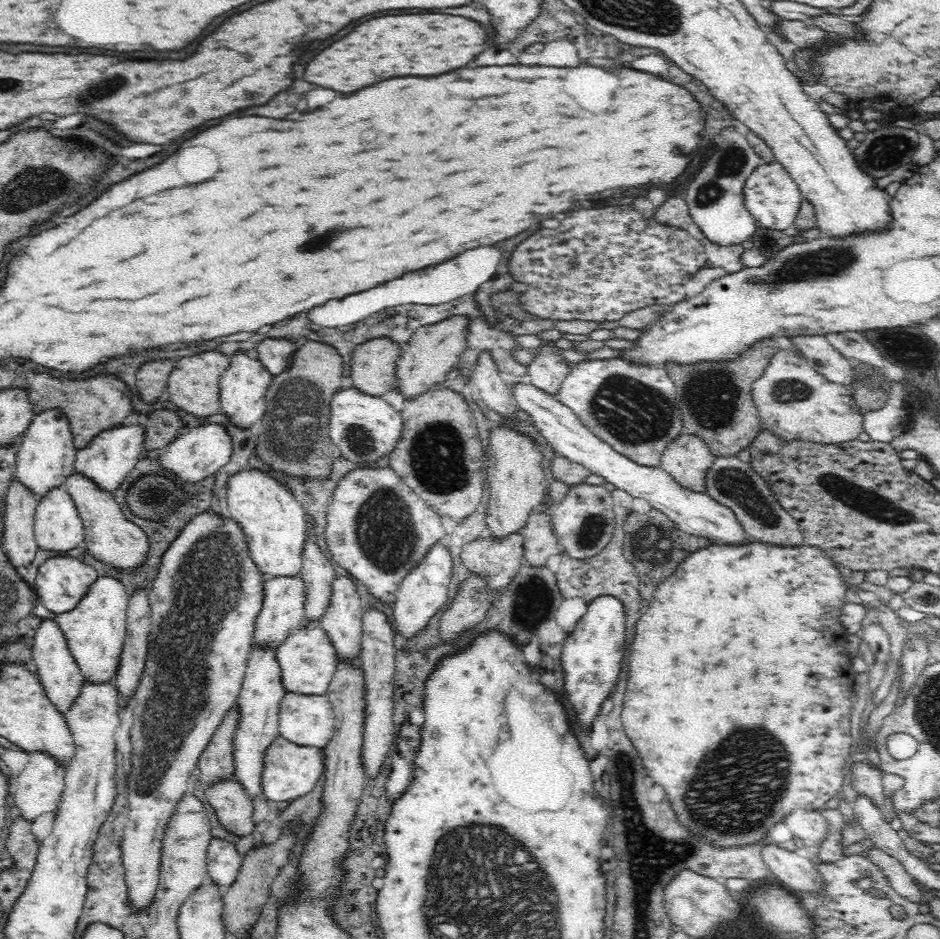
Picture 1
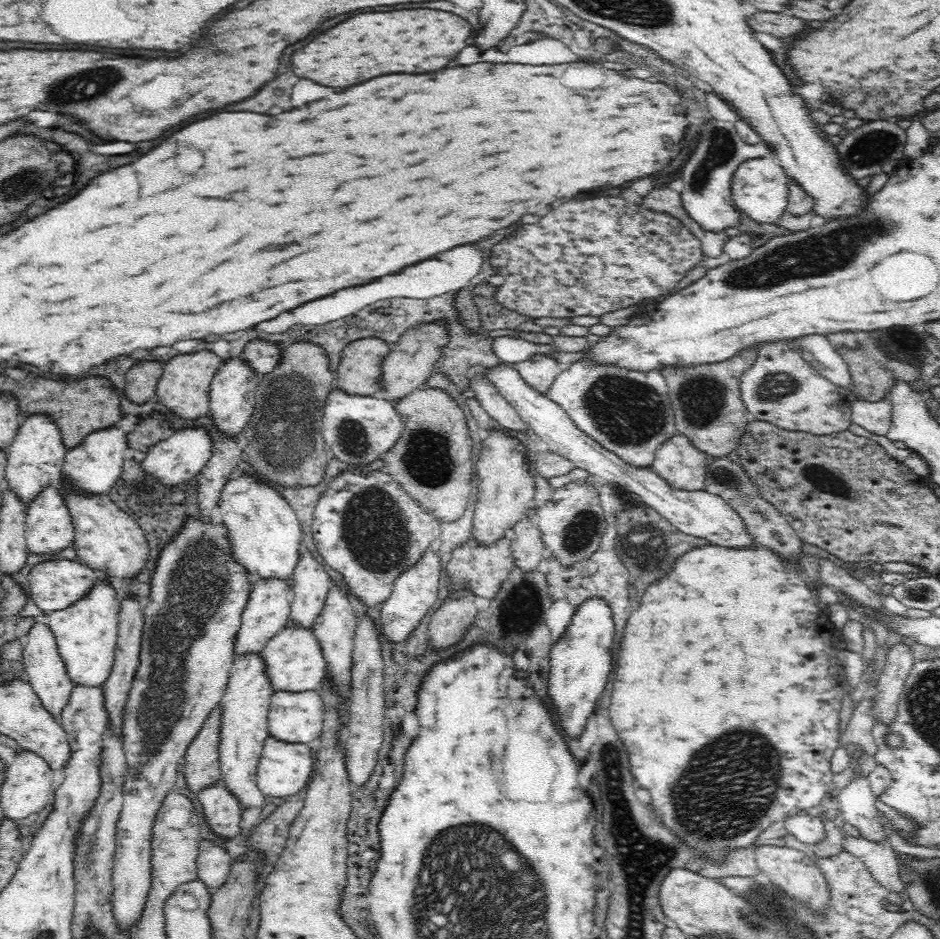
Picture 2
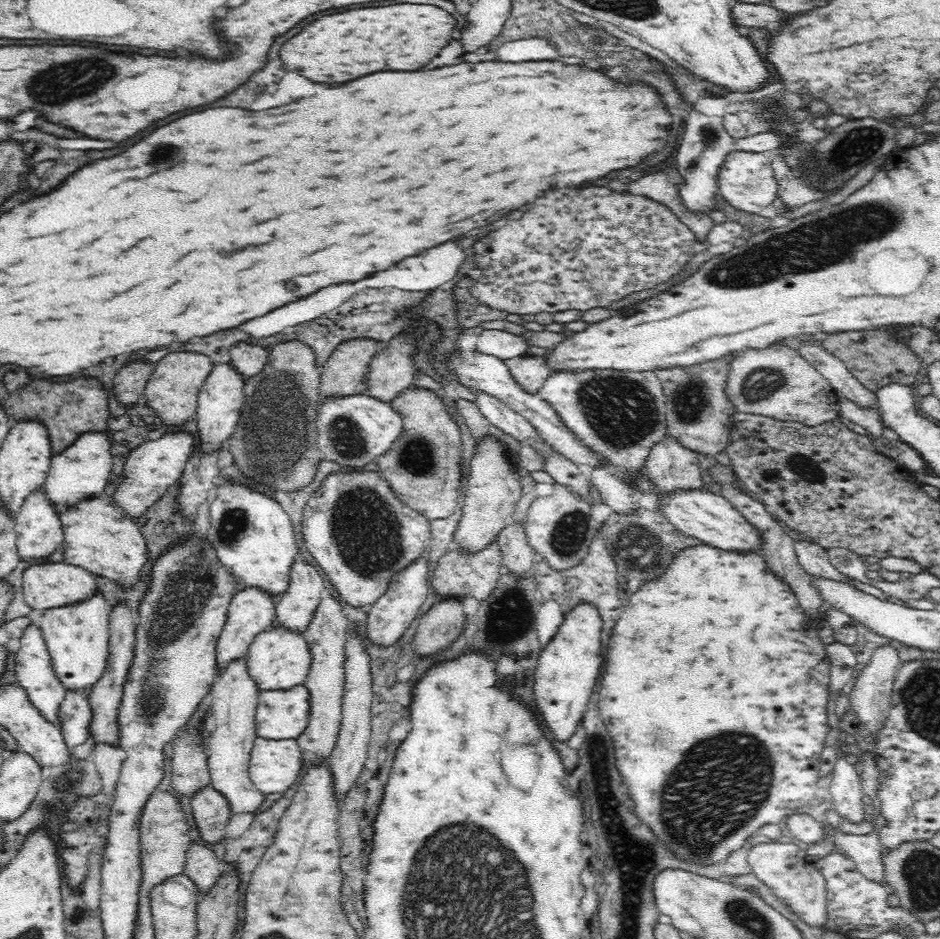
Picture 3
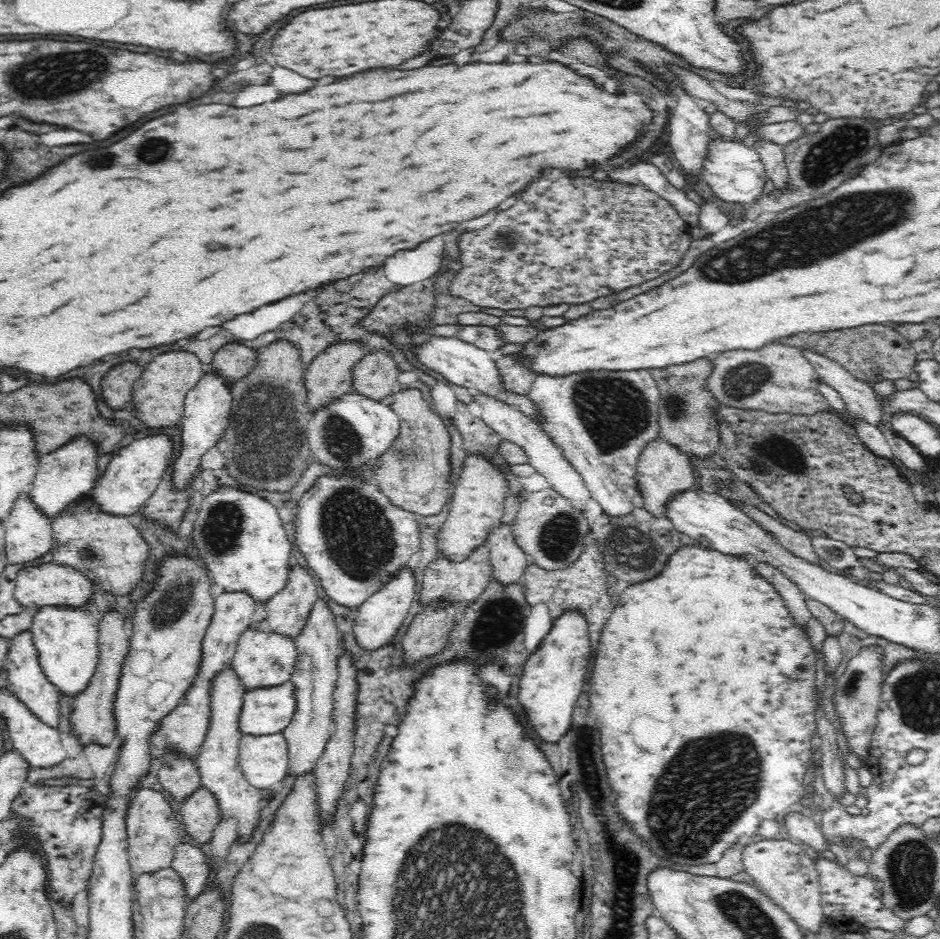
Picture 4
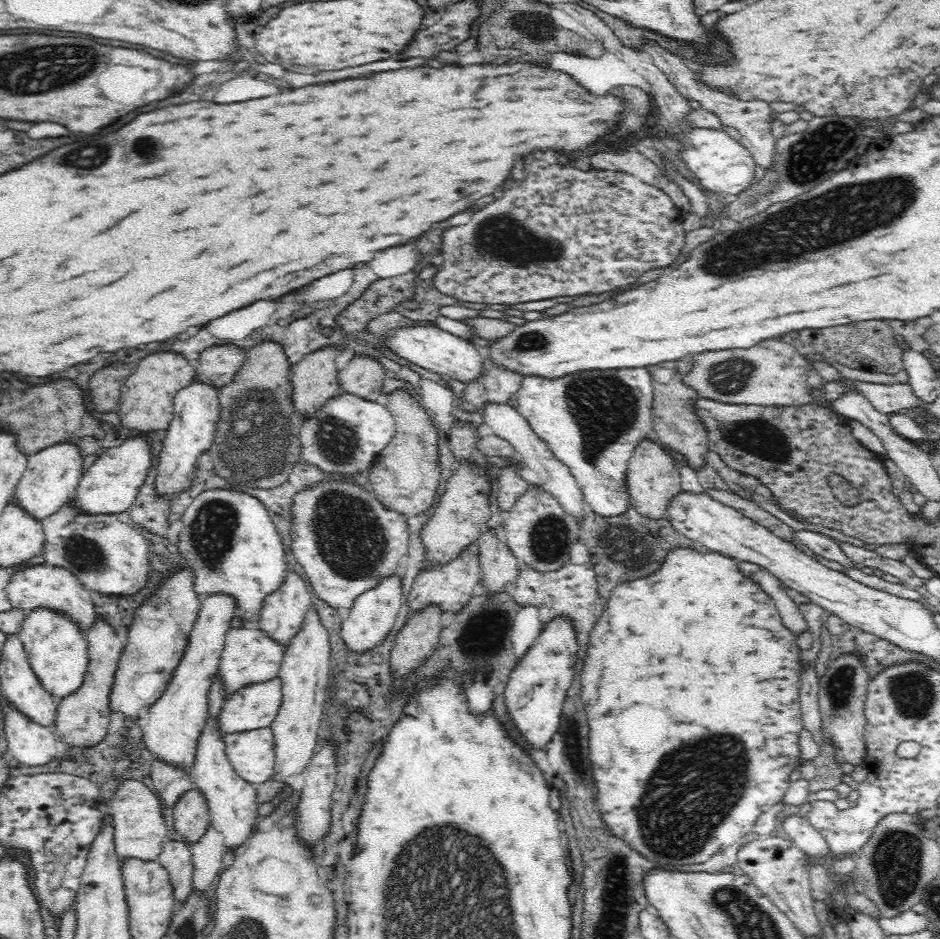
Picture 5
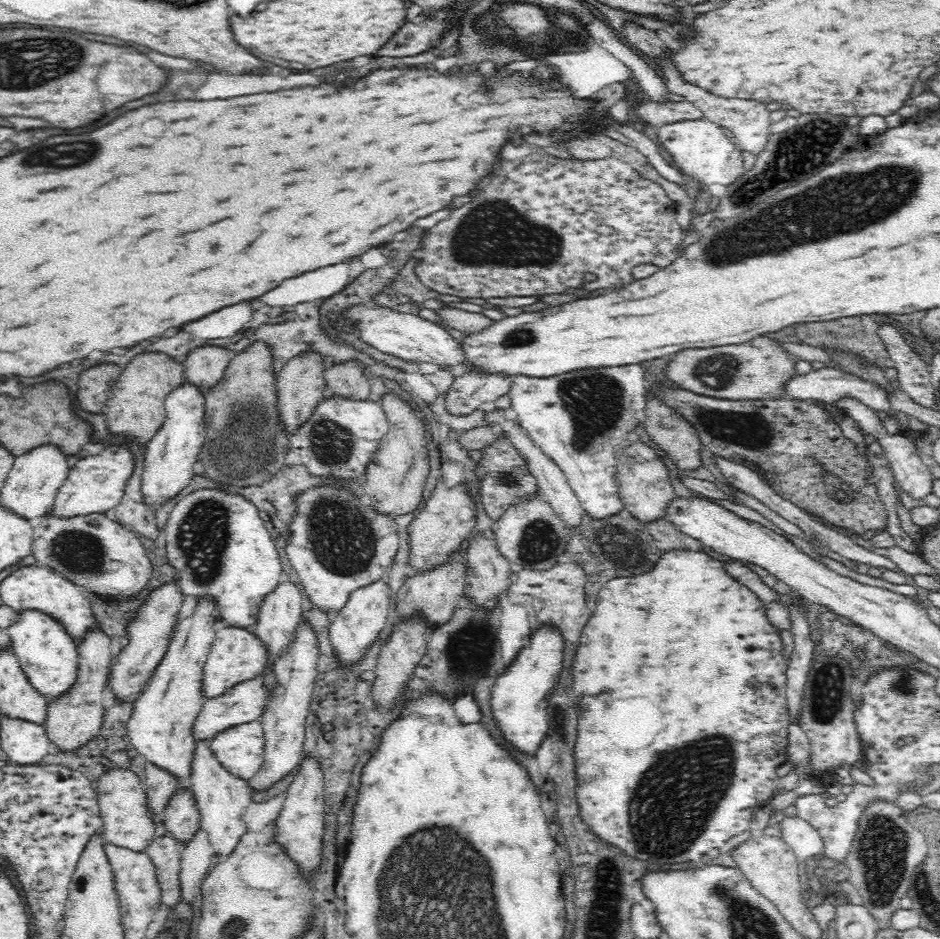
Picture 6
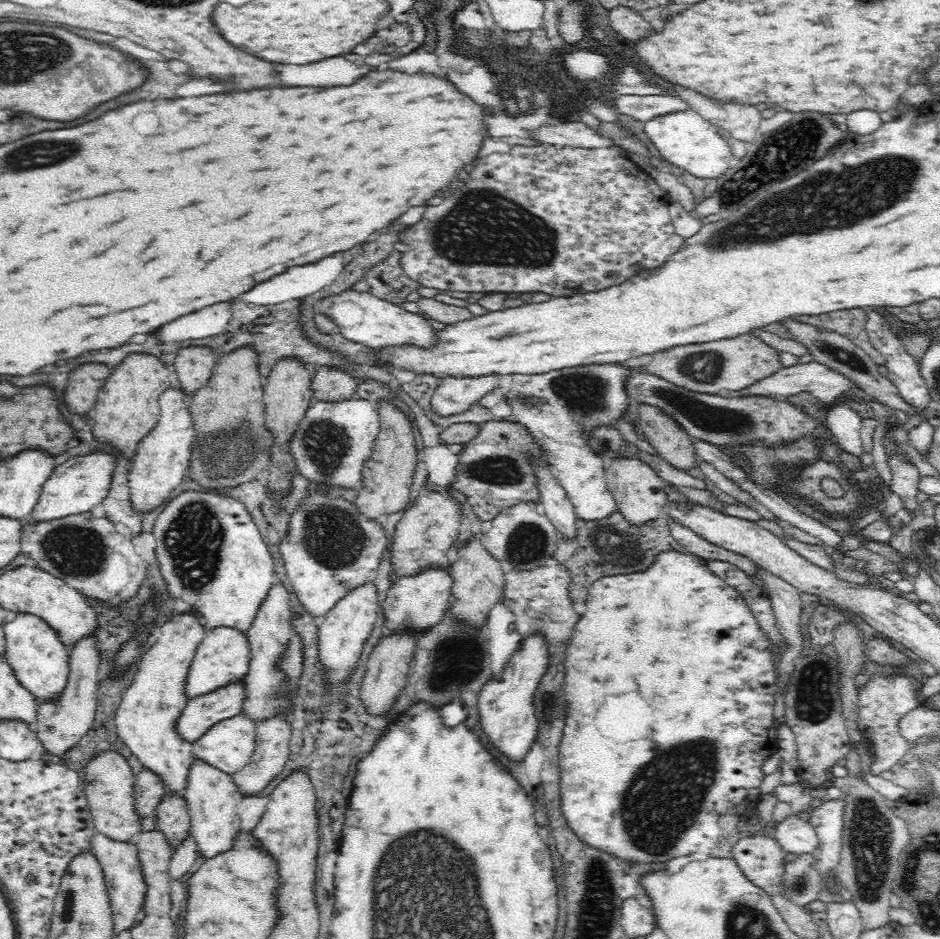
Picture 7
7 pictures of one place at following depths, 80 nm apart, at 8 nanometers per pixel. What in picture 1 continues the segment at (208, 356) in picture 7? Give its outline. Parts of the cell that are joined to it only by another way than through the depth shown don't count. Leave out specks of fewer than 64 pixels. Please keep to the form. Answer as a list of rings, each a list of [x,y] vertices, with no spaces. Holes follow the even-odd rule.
[[[280,334],[277,337],[264,338],[256,344],[255,359],[260,366],[265,367],[266,372],[275,375],[286,369],[295,348],[295,343]]]

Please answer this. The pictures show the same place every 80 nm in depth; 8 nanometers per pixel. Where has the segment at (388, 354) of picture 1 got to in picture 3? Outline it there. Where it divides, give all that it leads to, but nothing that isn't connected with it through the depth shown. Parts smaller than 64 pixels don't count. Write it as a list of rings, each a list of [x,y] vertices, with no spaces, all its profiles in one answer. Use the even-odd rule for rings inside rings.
[[[369,338],[348,339],[340,341],[327,356],[322,364],[318,365],[318,384],[317,396],[320,400],[326,400],[329,397],[336,398],[336,396],[346,396],[358,393],[365,394],[365,384],[363,384],[365,375],[365,366],[371,361],[370,357],[381,350],[382,344]]]

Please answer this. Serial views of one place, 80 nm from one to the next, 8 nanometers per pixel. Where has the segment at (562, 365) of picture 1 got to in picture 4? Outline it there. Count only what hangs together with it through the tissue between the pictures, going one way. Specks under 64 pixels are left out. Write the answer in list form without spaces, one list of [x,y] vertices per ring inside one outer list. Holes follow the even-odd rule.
[[[506,354],[495,356],[493,363],[501,382],[501,388],[514,394],[526,394],[534,377],[540,375],[537,372],[531,372],[525,366],[518,366],[518,363]]]

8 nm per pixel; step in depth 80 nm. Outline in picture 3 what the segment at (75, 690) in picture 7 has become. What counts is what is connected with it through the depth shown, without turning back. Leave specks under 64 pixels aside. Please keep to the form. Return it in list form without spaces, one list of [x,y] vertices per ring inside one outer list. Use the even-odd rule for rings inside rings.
[[[120,603],[109,612],[107,661],[101,677],[91,686],[86,694],[89,706],[89,721],[87,722],[87,734],[98,747],[107,744],[119,745],[119,728],[117,723],[118,705],[122,696],[123,682],[125,681],[128,667],[133,657],[135,643],[134,628],[136,626],[137,613],[126,603]]]

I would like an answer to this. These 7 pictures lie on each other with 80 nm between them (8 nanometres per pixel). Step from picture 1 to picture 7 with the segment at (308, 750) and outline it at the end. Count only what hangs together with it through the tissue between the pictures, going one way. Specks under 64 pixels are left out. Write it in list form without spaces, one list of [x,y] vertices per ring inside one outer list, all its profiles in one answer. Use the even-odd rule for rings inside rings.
[[[241,714],[232,715],[211,724],[197,739],[191,743],[191,756],[212,768],[232,774],[247,762],[253,749],[255,739],[255,723]]]

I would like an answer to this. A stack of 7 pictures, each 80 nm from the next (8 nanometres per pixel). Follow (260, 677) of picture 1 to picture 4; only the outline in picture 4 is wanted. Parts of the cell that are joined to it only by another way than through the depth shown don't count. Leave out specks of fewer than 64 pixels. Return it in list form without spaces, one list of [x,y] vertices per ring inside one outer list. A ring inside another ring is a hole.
[[[225,668],[213,678],[210,687],[211,717],[194,762],[197,766],[198,779],[200,779],[199,784],[202,788],[209,790],[209,793],[215,799],[219,816],[223,820],[233,818],[233,826],[235,826],[233,834],[235,834],[235,840],[238,842],[248,842],[249,838],[252,838],[263,805],[260,789],[252,786],[244,779],[237,758],[235,758],[239,749],[237,740],[240,735],[243,735],[235,725],[235,718],[239,713],[242,693],[246,690],[228,668]]]

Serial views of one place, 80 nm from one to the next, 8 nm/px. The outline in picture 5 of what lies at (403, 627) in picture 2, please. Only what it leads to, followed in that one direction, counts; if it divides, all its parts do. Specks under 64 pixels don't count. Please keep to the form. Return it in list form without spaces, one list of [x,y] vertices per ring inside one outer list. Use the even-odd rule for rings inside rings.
[[[395,574],[382,579],[376,586],[362,591],[354,599],[354,602],[351,603],[350,608],[344,611],[346,620],[342,620],[342,624],[338,628],[338,636],[340,636],[342,644],[350,652],[356,652],[356,654],[380,645],[392,630],[404,600],[405,596],[402,594],[402,579]]]

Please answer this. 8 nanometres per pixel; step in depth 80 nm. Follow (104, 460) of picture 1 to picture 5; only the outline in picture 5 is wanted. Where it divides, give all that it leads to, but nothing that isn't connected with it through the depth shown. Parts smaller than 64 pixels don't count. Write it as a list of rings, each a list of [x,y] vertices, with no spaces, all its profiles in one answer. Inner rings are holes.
[[[58,443],[41,448],[25,458],[25,467],[14,486],[11,503],[38,522],[50,517],[70,500],[72,490],[78,486],[83,466],[82,456],[73,444]]]

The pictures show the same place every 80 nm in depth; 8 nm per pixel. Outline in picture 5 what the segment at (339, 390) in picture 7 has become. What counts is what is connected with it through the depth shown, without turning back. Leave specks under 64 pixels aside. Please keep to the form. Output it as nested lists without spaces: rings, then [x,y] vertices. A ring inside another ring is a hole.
[[[358,355],[352,358],[335,374],[335,381],[339,384],[340,392],[374,401],[379,401],[382,397],[384,380],[386,380],[384,366],[369,355]]]

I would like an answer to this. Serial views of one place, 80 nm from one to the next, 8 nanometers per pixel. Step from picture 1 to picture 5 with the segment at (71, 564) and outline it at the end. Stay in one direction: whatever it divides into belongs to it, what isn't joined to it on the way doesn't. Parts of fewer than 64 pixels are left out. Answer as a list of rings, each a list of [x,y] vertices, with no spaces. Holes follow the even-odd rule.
[[[39,565],[20,570],[12,575],[5,584],[7,601],[17,609],[29,612],[42,608],[65,616],[70,622],[86,632],[98,620],[95,606],[90,599],[90,592],[86,590],[80,581],[62,568],[49,565]]]

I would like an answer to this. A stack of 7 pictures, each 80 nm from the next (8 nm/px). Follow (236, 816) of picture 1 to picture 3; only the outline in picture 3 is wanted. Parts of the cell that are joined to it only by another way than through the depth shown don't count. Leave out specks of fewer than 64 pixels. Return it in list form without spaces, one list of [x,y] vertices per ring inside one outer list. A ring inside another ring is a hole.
[[[208,786],[195,792],[188,806],[192,810],[192,820],[198,828],[198,836],[204,842],[221,842],[223,826],[231,814],[226,799]]]

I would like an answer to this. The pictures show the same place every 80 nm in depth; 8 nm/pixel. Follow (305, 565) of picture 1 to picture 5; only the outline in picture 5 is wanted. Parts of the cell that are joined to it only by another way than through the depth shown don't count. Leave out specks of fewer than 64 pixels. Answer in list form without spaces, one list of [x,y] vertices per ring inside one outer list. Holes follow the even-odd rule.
[[[288,569],[278,590],[264,599],[256,627],[271,641],[287,647],[302,628],[311,604],[310,589],[305,579]]]

